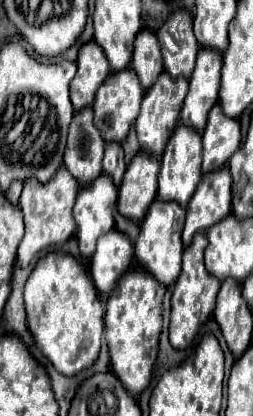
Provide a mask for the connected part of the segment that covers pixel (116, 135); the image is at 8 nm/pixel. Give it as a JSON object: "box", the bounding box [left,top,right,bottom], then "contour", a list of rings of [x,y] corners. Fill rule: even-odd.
{"box":[92,69,144,143],"contour":[[[132,69],[110,73],[110,77],[98,89],[96,101],[92,105],[92,109],[94,109],[94,125],[102,133],[104,141],[118,141],[118,143],[122,143],[126,139],[130,127],[134,125],[134,121],[136,121],[136,117],[140,113],[142,97],[144,97],[144,89],[140,87],[140,81],[138,81],[138,77],[134,75]]]}

